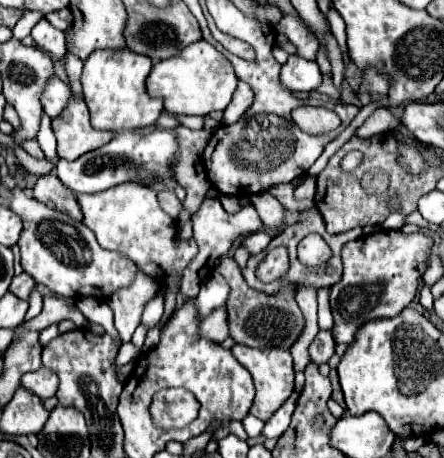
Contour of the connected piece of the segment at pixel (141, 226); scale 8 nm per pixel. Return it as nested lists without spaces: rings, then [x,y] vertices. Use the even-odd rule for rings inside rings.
[[[124,183],[92,195],[78,193],[76,199],[84,215],[84,225],[94,231],[98,243],[104,249],[116,251],[122,257],[134,261],[142,273],[160,283],[162,301],[148,303],[146,311],[142,313],[142,321],[148,327],[158,325],[164,313],[166,295],[174,289],[174,275],[182,275],[184,267],[196,257],[198,245],[194,243],[194,239],[184,241],[178,237],[178,225],[170,221],[170,217],[160,209],[154,191],[140,183]]]

